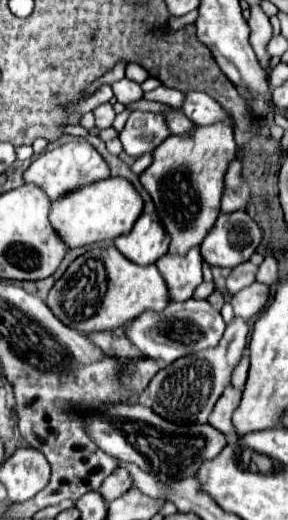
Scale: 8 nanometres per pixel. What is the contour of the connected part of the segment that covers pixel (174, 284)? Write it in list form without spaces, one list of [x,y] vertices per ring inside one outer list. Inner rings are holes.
[[[192,247],[184,257],[166,253],[156,261],[172,301],[184,301],[192,297],[192,291],[202,283],[202,255],[200,247]]]

